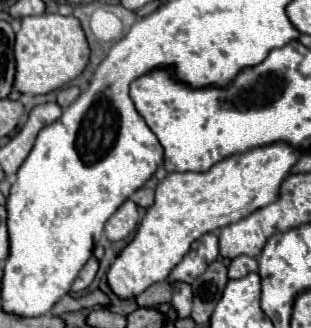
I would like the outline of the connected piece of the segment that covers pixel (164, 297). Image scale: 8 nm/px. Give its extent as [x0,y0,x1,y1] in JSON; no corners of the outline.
[136,281,172,307]

